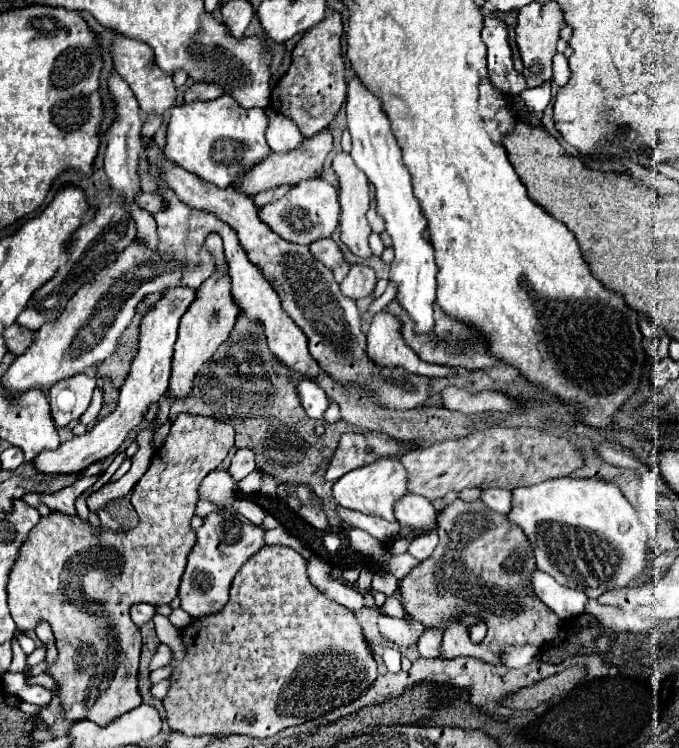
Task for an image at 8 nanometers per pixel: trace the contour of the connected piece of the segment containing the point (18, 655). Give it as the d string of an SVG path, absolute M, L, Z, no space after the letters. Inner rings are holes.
M16 648L14 650L14 658L12 658L12 664L8 668L8 672L22 672L26 668L26 654L22 652L22 648Z

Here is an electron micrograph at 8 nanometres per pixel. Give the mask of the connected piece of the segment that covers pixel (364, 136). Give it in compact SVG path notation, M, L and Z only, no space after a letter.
M356 76L348 80L348 130L352 136L352 158L356 166L366 174L366 178L376 186L378 212L386 220L386 232L392 236L396 258L392 262L390 280L398 282L396 300L406 308L410 318L416 322L416 332L428 336L434 334L434 310L432 302L436 300L436 262L434 248L424 240L426 218L420 210L420 202L412 192L408 168L402 162L402 150L390 130L390 120L382 110L382 100L376 98Z

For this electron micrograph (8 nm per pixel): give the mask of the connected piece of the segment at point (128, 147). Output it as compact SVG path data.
M110 76L110 90L112 90L112 96L116 98L116 112L118 112L118 118L116 122L112 124L112 128L108 130L106 134L106 158L104 158L104 170L106 170L106 176L114 188L114 192L118 196L124 196L128 200L132 200L138 192L140 192L140 178L136 174L136 166L138 166L138 156L142 152L142 144L140 144L140 128L142 128L142 118L140 118L140 106L136 102L136 96L134 92L130 90L130 86L118 76Z

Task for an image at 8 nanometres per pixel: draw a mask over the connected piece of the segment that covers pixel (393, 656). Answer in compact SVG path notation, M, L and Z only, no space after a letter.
M384 648L382 650L382 662L390 672L400 672L400 652L396 648Z

